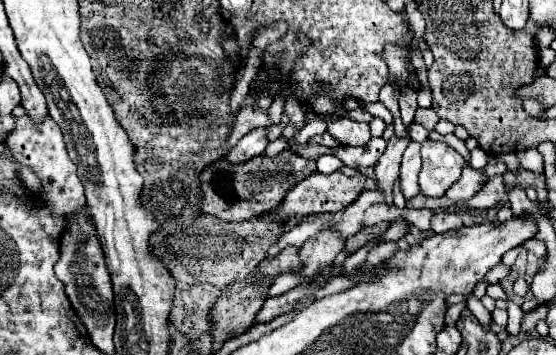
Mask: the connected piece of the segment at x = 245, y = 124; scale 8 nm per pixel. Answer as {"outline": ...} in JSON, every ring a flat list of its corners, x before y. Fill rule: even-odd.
{"outline":[[244,106,236,116,234,116,234,124,232,124,232,130,230,130,230,136,226,138,226,144,228,146,236,146,236,142,246,136,248,132,252,132,254,128,260,128,260,126,270,126,270,118,266,116,266,112,260,112,258,108,254,106]]}

